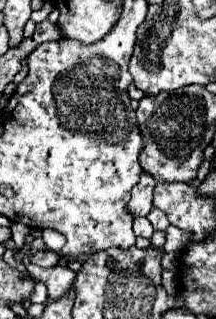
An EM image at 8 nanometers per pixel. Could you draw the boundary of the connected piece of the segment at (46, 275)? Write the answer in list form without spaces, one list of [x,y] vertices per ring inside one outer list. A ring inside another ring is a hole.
[[[60,265],[52,267],[52,269],[36,269],[36,267],[32,267],[28,271],[30,271],[32,277],[40,279],[42,283],[46,283],[50,299],[58,299],[58,297],[66,295],[68,289],[70,289],[70,285],[76,279],[74,271],[70,271],[68,267],[60,267]]]

